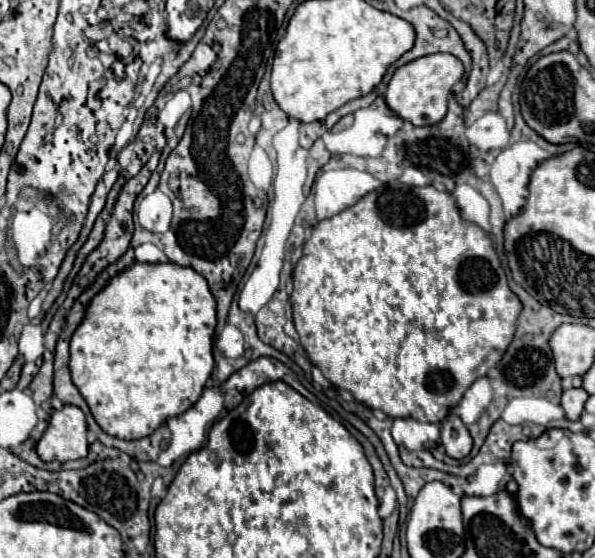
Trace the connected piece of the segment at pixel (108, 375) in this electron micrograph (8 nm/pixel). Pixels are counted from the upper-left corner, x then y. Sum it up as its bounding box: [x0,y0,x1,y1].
[69,262,217,440]

